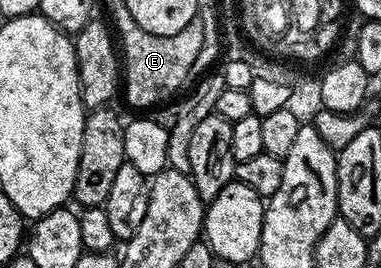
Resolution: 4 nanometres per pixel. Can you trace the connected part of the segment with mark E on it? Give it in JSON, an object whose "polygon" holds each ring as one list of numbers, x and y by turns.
{"polygon":[[123,20,113,26,121,26,121,31,117,33,118,43,121,45,121,88,127,92,127,100,135,108,151,108,154,104,159,104,162,100,167,100,183,83,187,80,187,75,195,72,197,54,201,54,203,45,203,29,198,23,192,22,172,36,155,36,149,38,149,33,141,26,137,26,135,20]]}

